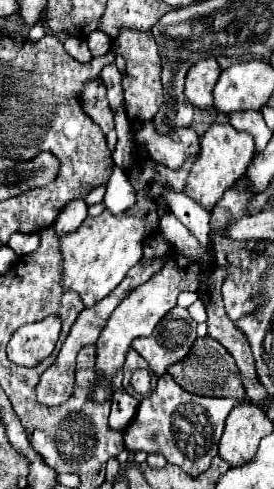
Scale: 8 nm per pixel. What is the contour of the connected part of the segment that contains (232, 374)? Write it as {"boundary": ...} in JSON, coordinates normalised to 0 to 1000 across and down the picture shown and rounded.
{"boundary":[[[763,685],[748,689],[719,689],[697,718],[682,722],[675,734],[661,734],[653,742],[624,746],[609,755],[609,763],[624,763],[624,771],[639,775],[639,783],[653,783],[668,796],[682,796],[690,804],[712,808],[741,808],[741,812],[850,812],[850,816],[901,816],[894,791],[872,779],[872,755],[858,751],[858,734],[843,734],[843,726],[828,722],[828,714],[770,693]]]}

